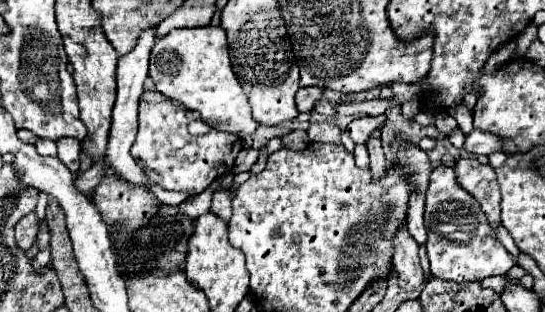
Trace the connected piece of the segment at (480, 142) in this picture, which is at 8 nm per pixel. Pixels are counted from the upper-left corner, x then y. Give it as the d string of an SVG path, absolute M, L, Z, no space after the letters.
M473 129L471 135L465 137L465 149L471 151L471 153L483 153L483 155L491 155L495 151L501 151L503 149L503 143L499 135L495 133L485 133L485 131L477 131Z

